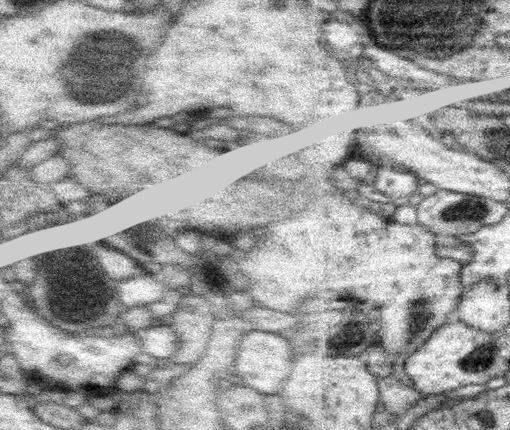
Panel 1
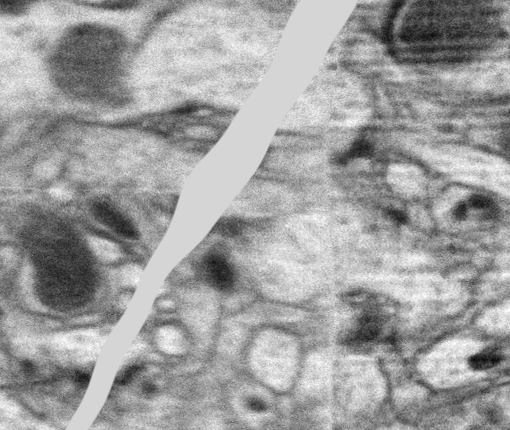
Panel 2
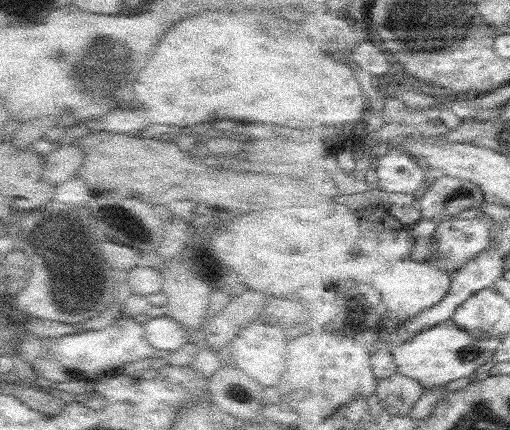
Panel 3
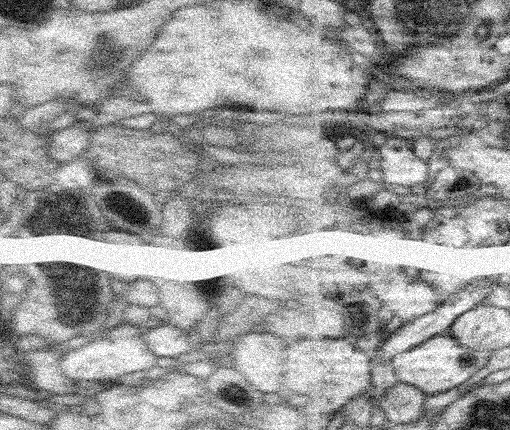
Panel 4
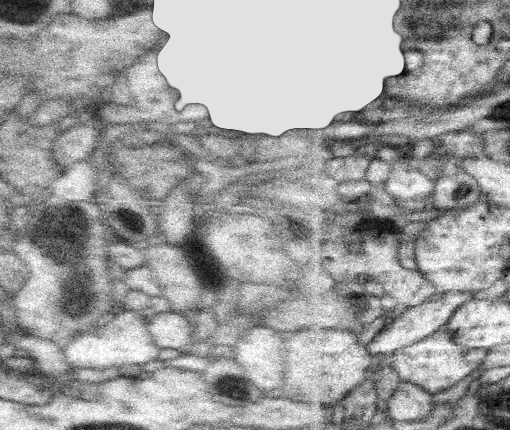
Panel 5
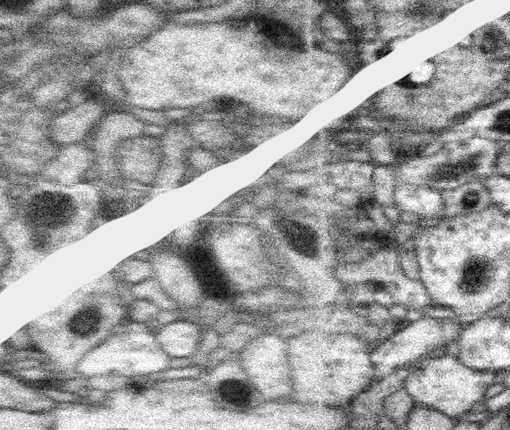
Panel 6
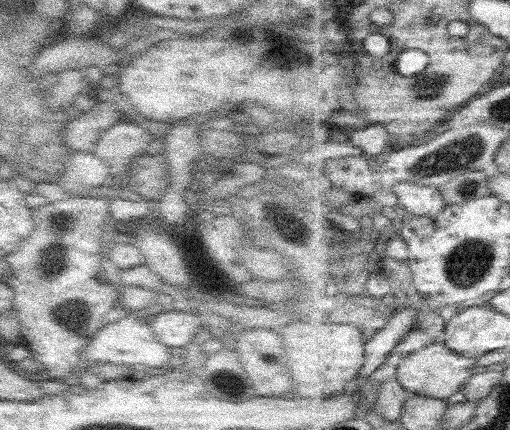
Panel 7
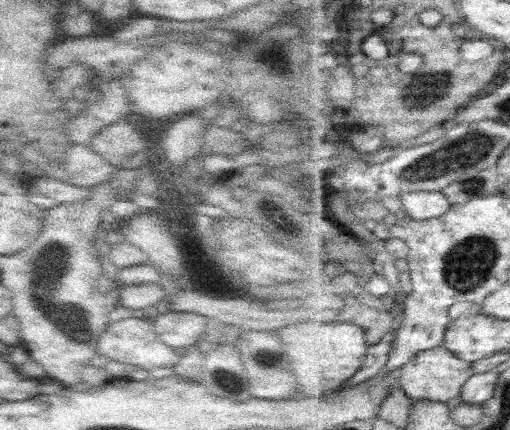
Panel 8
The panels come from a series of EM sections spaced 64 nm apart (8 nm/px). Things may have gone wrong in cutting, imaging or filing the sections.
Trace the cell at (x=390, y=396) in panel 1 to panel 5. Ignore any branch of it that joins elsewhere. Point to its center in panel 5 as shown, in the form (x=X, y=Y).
(x=410, y=402)

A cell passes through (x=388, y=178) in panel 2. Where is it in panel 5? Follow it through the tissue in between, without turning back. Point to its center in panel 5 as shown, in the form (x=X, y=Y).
(x=407, y=183)

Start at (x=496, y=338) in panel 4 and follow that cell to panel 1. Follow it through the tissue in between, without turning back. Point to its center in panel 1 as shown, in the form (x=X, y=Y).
(x=486, y=306)

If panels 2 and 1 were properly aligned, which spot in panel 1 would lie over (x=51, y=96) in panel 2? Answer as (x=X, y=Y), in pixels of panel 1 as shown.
(x=63, y=99)

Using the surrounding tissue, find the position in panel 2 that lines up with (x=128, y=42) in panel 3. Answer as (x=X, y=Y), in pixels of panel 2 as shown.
(x=113, y=33)

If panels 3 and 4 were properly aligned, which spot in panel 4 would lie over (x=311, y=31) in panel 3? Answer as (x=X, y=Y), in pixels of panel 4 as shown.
(x=312, y=15)

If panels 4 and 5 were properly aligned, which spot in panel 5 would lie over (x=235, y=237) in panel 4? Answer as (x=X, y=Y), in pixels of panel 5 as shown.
(x=234, y=249)

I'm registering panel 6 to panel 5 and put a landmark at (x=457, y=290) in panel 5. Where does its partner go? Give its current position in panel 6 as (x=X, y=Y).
(x=466, y=303)

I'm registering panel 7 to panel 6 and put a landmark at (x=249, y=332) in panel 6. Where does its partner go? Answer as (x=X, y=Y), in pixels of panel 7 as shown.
(x=244, y=325)

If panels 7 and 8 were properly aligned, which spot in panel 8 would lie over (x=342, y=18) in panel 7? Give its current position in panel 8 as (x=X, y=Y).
(x=342, y=18)

